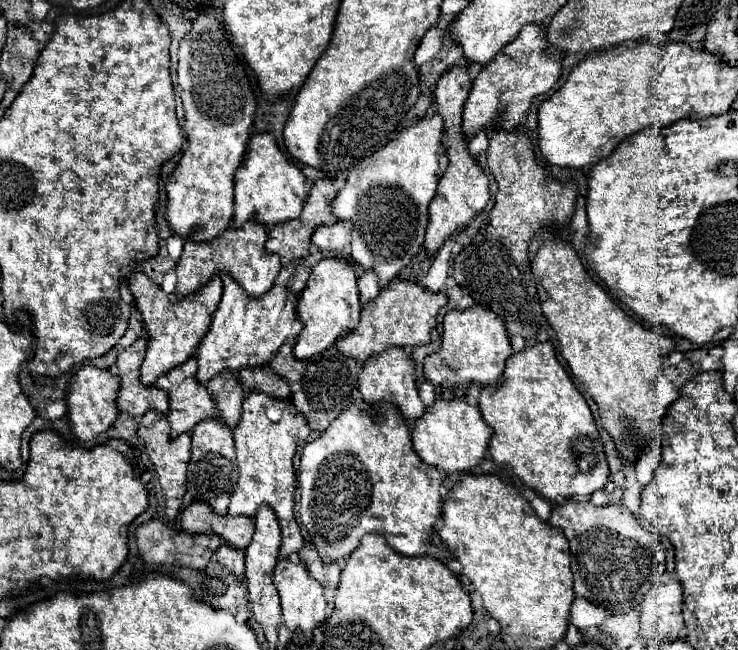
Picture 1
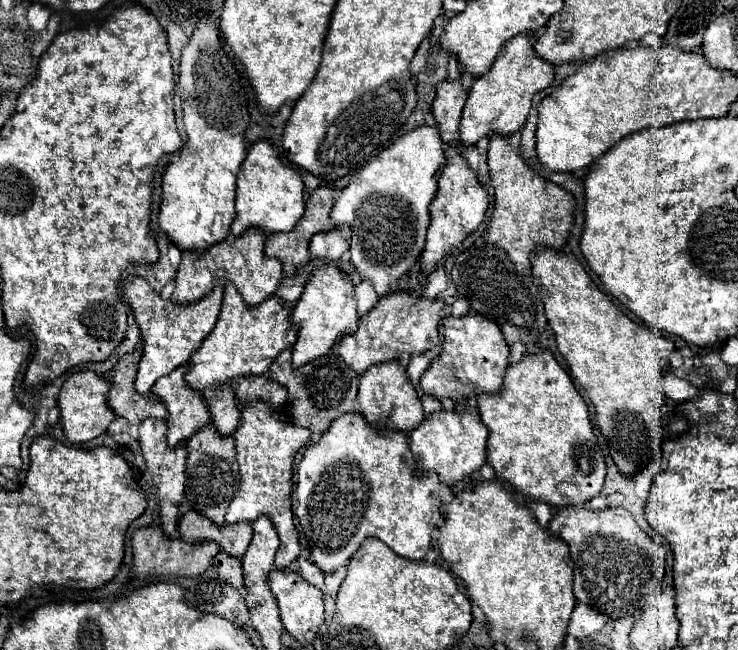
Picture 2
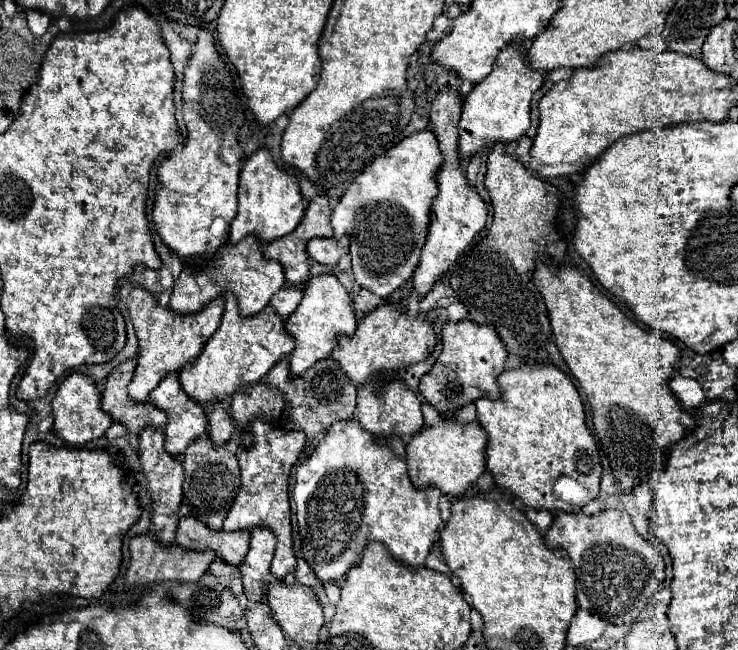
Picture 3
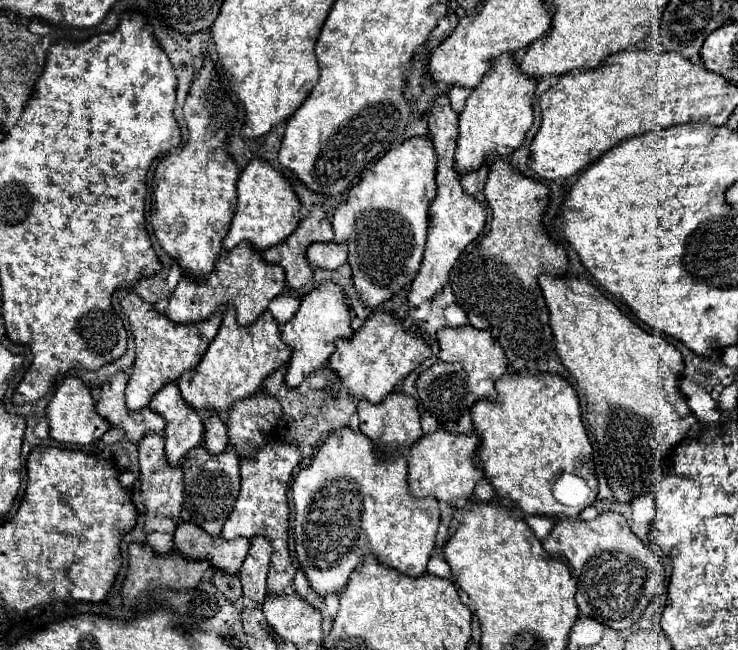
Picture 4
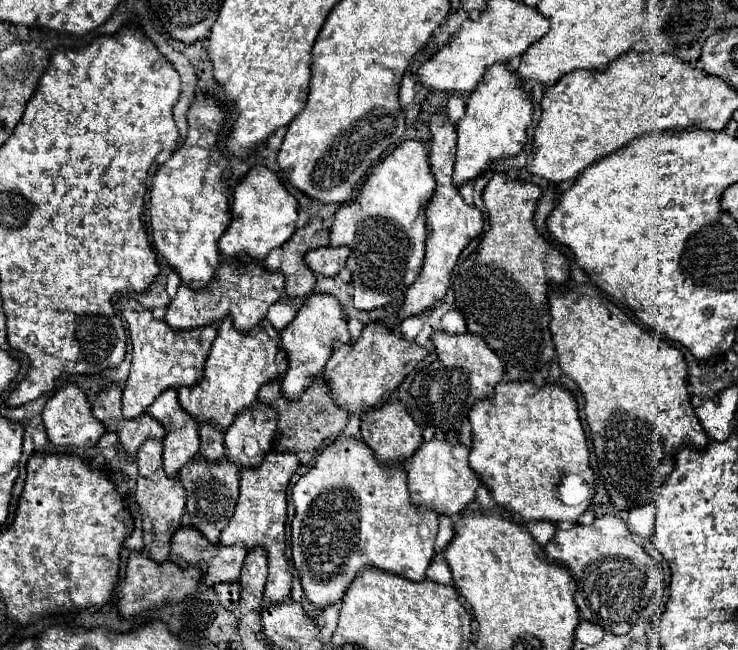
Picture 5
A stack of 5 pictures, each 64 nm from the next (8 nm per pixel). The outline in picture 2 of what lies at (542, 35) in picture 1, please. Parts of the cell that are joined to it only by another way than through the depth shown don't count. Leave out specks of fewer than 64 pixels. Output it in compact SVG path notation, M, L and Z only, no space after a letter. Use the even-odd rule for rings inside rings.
M520 34L508 40L508 44L504 44L504 48L498 52L490 72L476 78L468 92L468 100L464 104L462 120L460 120L462 144L472 146L482 136L492 136L492 134L512 136L512 132L520 132L524 128L534 94L542 92L554 82L554 68L556 68L554 64L542 60L534 52L532 34Z

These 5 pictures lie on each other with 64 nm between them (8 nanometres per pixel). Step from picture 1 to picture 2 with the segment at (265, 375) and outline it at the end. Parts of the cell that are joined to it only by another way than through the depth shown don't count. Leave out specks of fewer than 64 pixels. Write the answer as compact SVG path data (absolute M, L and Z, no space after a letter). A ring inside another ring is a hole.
M240 376L234 392L240 400L240 410L250 400L268 400L270 406L284 406L288 396L286 388L268 376Z

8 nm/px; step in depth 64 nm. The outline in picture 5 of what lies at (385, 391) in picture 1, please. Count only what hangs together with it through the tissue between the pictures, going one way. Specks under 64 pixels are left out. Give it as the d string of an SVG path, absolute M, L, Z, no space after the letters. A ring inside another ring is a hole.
M388 400L384 406L380 408L370 408L360 424L360 432L362 432L362 440L374 448L376 458L382 464L392 464L392 462L404 462L408 456L412 456L416 452L416 448L422 442L422 430L420 426L414 422L414 418L410 416L408 408L404 402L400 400Z

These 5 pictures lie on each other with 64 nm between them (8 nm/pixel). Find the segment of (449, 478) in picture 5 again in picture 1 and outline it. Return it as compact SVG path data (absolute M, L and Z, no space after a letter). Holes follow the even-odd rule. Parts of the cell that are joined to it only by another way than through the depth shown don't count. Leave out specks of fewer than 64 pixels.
M466 396L434 400L430 408L412 424L412 442L416 454L430 466L438 466L446 474L468 472L480 464L488 452L492 428L484 422L480 410L466 402Z

